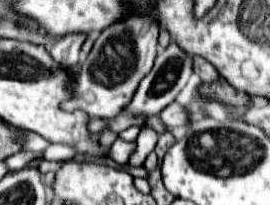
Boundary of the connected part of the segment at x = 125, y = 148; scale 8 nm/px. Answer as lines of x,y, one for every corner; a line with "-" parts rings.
117,139
113,145
111,145
111,159
119,165
125,165
129,161
129,157
133,155
135,151
135,141
123,141
123,139

